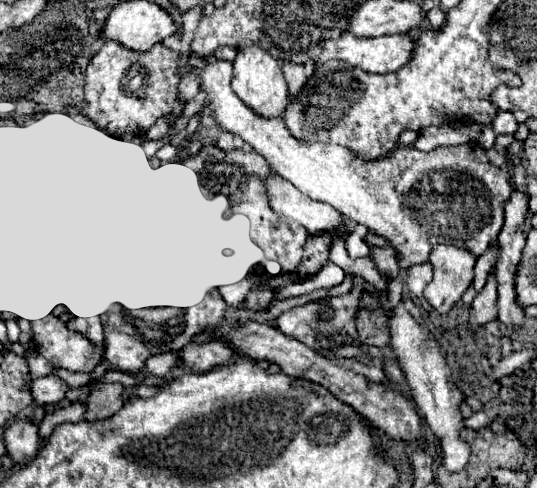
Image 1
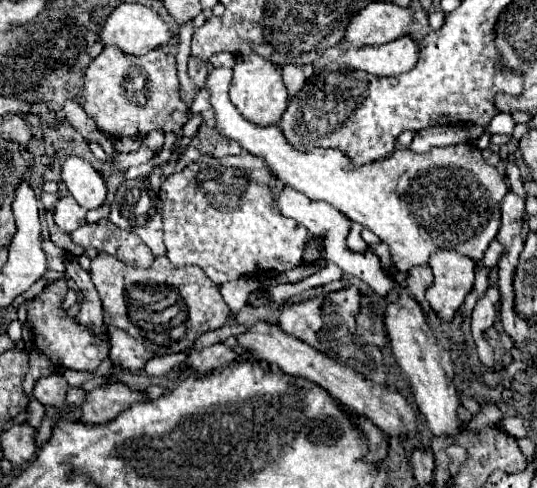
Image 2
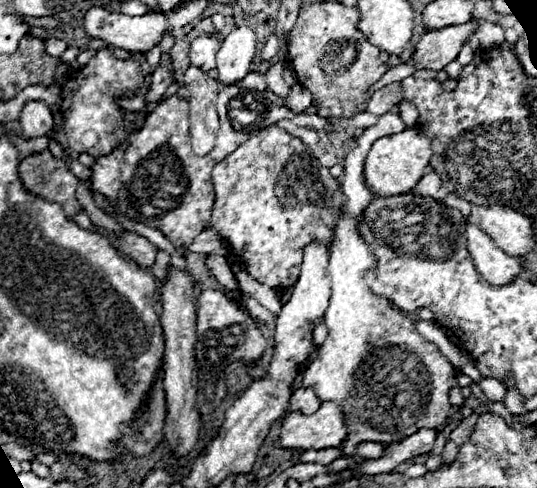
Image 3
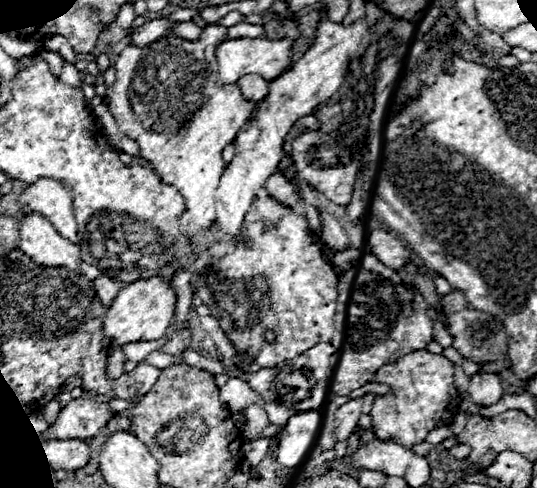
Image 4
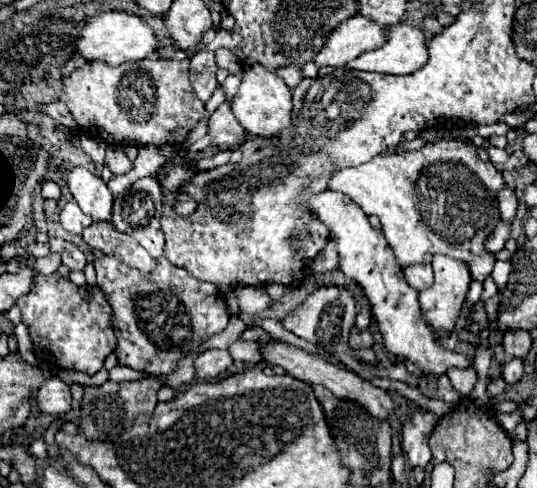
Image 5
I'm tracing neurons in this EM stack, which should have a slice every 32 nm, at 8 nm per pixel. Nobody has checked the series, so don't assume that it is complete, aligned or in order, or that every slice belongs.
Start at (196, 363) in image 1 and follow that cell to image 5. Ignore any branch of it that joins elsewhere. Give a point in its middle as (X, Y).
(211, 365)

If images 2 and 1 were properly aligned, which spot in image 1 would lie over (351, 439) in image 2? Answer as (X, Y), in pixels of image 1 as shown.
(351, 438)

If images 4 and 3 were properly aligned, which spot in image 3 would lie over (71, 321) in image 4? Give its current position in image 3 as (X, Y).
(463, 147)

